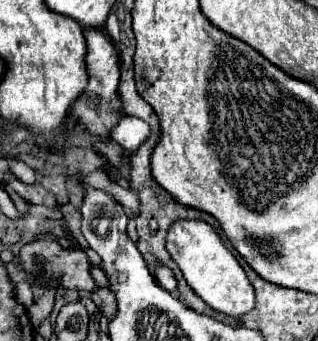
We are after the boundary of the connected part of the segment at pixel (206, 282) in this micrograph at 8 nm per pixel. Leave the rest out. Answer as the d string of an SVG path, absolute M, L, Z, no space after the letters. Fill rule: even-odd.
M202 220L176 222L176 226L172 226L172 230L168 232L166 250L176 260L190 288L214 310L228 314L232 318L238 318L240 314L246 314L246 310L252 310L254 306L252 284L248 282L246 272L242 270L238 260L232 256L232 252L226 250L220 236L210 224Z

